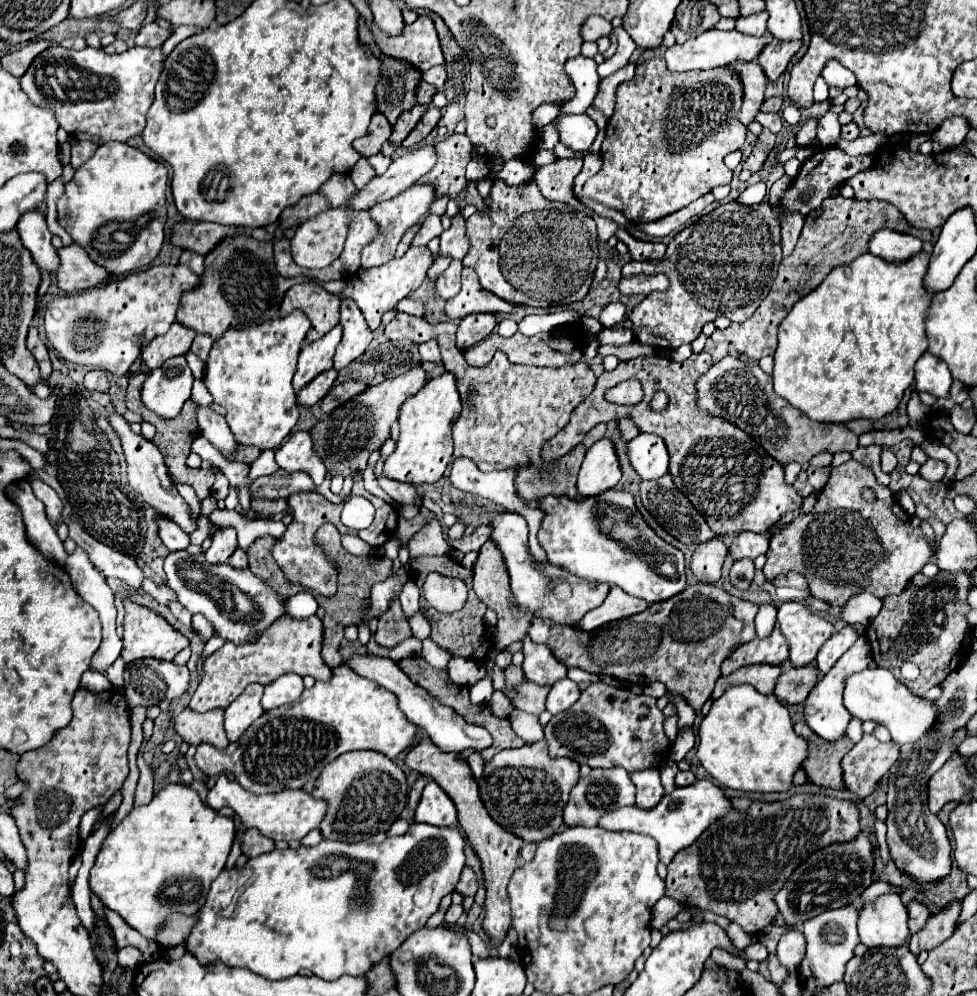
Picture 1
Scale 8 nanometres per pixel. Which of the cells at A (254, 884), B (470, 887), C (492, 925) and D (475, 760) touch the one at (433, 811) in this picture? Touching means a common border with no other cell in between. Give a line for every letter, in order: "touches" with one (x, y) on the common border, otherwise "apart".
A: touches (433, 825)
B: apart
C: touches (448, 796)
D: apart

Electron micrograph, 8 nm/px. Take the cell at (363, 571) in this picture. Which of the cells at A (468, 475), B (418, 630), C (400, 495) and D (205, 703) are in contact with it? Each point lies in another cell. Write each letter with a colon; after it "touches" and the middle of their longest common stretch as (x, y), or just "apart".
A: apart
B: apart
C: apart
D: touches (321, 644)

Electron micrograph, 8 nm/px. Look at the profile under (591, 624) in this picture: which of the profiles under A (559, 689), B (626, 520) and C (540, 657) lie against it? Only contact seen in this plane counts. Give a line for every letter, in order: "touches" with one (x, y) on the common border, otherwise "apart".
A: apart
B: touches (630, 595)
C: apart

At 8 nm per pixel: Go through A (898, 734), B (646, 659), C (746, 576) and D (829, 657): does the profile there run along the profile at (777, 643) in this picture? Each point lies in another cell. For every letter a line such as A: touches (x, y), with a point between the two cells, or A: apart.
A: apart
B: touches (732, 653)
C: apart
D: apart

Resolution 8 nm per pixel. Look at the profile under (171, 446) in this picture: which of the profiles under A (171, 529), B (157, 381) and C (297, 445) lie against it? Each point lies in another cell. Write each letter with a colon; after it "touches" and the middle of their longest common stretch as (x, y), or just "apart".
A: apart
B: touches (154, 411)
C: apart

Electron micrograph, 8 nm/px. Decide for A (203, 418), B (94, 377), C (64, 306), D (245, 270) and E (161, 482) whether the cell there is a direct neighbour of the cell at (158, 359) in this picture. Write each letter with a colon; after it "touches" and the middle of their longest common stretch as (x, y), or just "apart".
A: apart
B: apart
C: touches (156, 337)
D: touches (186, 327)
E: apart

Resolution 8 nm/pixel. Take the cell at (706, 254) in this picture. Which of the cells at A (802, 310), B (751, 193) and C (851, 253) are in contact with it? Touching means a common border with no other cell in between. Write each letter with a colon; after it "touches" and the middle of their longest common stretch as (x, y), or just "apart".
A: apart
B: touches (749, 205)
C: touches (763, 298)

